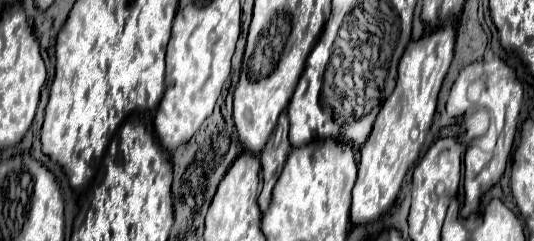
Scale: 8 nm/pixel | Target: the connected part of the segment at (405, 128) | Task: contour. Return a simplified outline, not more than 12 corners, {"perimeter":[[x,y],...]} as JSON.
{"perimeter":[[454,27],[410,43],[360,149],[354,225],[394,205],[432,125]]}

